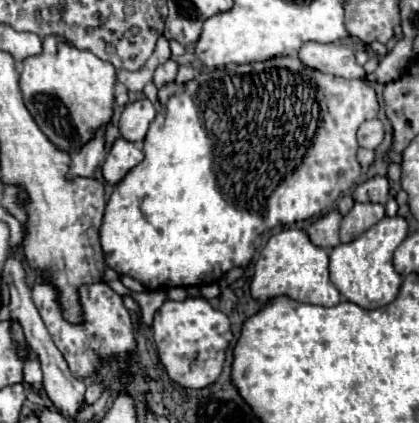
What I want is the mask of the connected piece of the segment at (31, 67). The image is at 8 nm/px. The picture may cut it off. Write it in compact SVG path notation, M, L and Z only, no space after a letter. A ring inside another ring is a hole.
M44 37L42 53L22 61L20 89L26 109L48 139L68 153L76 153L92 133L112 119L116 69L90 51L80 51L60 37Z

